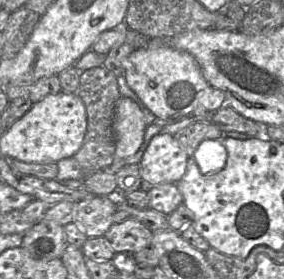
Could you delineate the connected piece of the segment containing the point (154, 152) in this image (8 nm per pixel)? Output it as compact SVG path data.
M156 134L138 163L140 176L152 186L176 184L185 174L187 160L186 152L172 135Z

